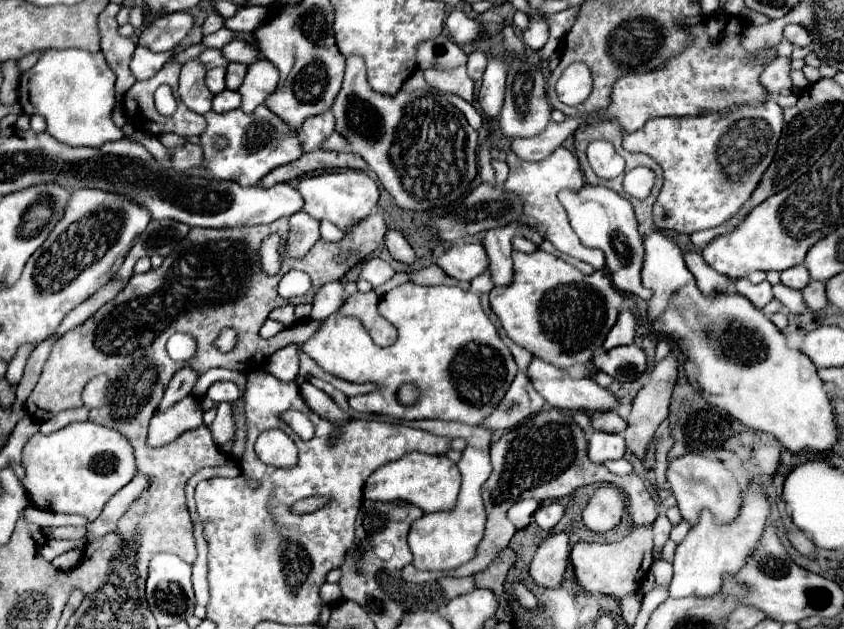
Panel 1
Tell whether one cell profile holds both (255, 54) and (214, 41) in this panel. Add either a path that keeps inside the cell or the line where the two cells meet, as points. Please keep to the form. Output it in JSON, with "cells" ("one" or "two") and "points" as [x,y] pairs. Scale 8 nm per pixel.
{"cells":"two","points":[[222,50],[222,48],[225,47],[227,43],[231,43],[232,40],[238,39],[242,36]]}

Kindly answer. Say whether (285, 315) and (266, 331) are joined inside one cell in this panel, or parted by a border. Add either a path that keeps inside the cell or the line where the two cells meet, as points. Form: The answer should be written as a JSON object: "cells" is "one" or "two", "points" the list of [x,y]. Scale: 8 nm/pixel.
{"cells":"two","points":[[269,318],[273,321],[278,321],[279,323],[282,323],[285,326],[285,328]]}

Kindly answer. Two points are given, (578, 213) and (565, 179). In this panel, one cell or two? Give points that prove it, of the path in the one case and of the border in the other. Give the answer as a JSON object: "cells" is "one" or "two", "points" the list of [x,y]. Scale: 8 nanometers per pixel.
{"cells":"two","points":[[585,181],[583,187],[579,190],[563,189],[558,194],[558,198],[565,211],[567,211],[571,227],[583,242],[583,245],[596,249]]}

